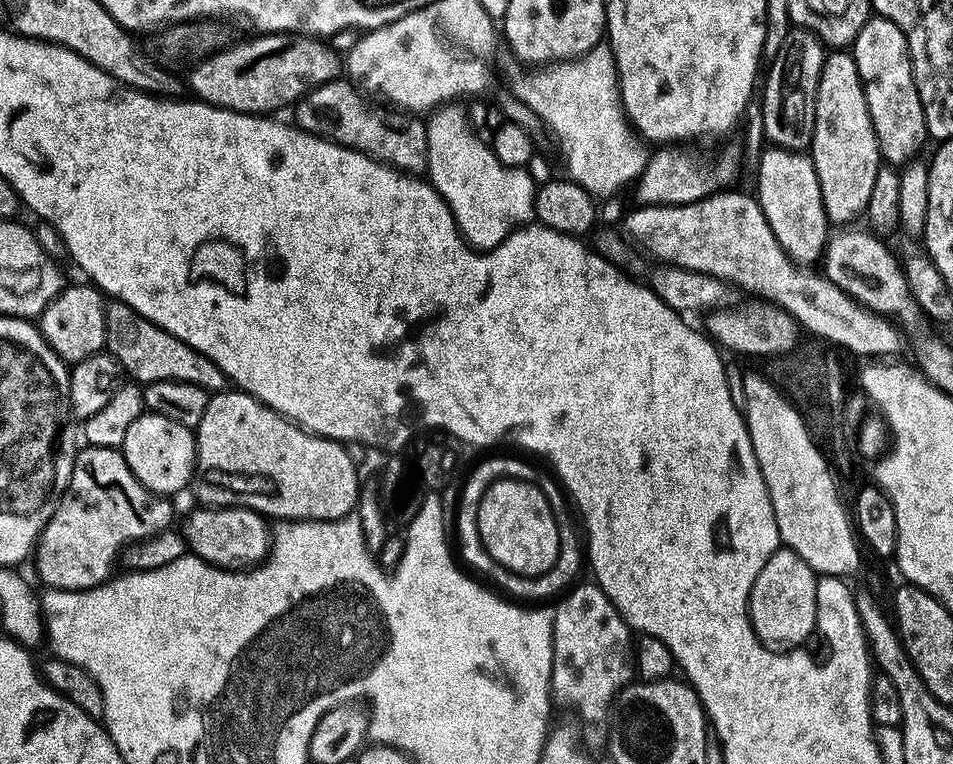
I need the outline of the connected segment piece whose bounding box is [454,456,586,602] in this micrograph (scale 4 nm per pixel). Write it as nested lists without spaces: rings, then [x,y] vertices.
[[[516,456],[486,457],[464,480],[464,489],[460,492],[460,505],[456,508],[456,536],[454,532],[454,544],[456,540],[457,545],[455,544],[455,547],[458,549],[459,559],[465,565],[468,563],[469,566],[467,565],[467,567],[473,573],[481,572],[482,575],[489,576],[497,584],[495,587],[501,593],[509,592],[509,594],[504,594],[520,602],[548,602],[551,596],[557,595],[556,597],[559,597],[561,594],[567,593],[577,583],[578,577],[576,575],[579,574],[580,567],[585,567],[586,556],[582,551],[582,540],[581,537],[580,540],[576,537],[574,529],[567,528],[567,526],[561,527],[558,558],[554,562],[554,566],[550,566],[550,570],[546,570],[540,576],[523,576],[517,572],[511,572],[509,568],[503,568],[486,550],[486,546],[482,542],[482,534],[478,534],[478,506],[482,502],[484,492],[490,490],[490,486],[494,482],[509,478],[528,478],[531,477],[531,472],[531,466],[526,461],[519,460]]]

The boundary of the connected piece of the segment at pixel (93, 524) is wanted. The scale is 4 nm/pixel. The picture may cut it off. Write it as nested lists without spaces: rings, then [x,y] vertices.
[[[81,447],[76,453],[68,489],[36,542],[34,561],[41,582],[48,588],[61,588],[67,592],[81,592],[107,584],[113,579],[117,571],[116,564],[118,568],[118,561],[128,545],[138,544],[154,534],[169,531],[172,503],[171,499],[149,492],[142,486],[142,482],[138,482],[138,478],[134,478],[120,448]]]

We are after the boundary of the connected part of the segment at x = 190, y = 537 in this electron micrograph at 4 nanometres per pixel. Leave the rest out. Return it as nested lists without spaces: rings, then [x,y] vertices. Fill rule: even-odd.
[[[196,506],[185,518],[182,531],[191,555],[198,560],[205,560],[213,568],[222,568],[229,572],[251,570],[263,564],[272,551],[269,521],[249,508]]]

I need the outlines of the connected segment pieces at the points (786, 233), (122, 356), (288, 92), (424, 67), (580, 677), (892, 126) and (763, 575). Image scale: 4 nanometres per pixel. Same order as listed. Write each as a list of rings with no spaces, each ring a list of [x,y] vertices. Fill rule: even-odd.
[[[775,146],[765,147],[755,171],[755,195],[774,236],[793,261],[810,266],[823,257],[830,236],[830,222],[825,214],[817,171],[811,157]]]
[[[112,302],[107,305],[107,310],[107,351],[111,352],[112,357],[123,366],[125,373],[133,381],[146,385],[163,380],[173,380],[202,386],[210,394],[225,391],[226,377],[223,370],[213,360],[206,358],[206,354],[194,350],[194,346],[182,342],[182,338],[174,338],[174,334],[142,318],[130,306]]]
[[[269,32],[267,34],[253,35],[253,40],[244,40],[241,44],[229,43],[227,46],[215,51],[210,56],[203,57],[191,65],[192,73],[186,78],[186,84],[192,87],[191,95],[197,100],[202,100],[206,104],[213,104],[215,108],[225,108],[231,112],[247,112],[249,114],[276,114],[279,108],[295,105],[296,101],[301,99],[305,94],[317,88],[319,84],[327,84],[330,80],[335,80],[341,75],[342,60],[331,43],[315,36],[302,36],[299,34],[289,34],[287,32]]]
[[[423,8],[381,28],[365,31],[354,48],[346,54],[346,76],[351,83],[359,86],[365,93],[377,92],[384,99],[381,101],[408,114],[428,114],[449,102],[479,97],[492,80],[492,72],[488,68],[489,61],[468,60],[464,52],[448,48],[448,44],[444,44],[444,40],[436,36],[436,24],[432,24],[432,16],[424,16]]]
[[[595,582],[577,583],[560,602],[552,617],[553,701],[572,707],[588,724],[603,725],[616,695],[633,679],[634,633]]]
[[[873,15],[862,26],[850,51],[858,66],[858,74],[866,94],[866,106],[870,110],[883,163],[903,166],[919,153],[916,151],[923,146],[924,140],[929,139],[922,102],[914,86],[906,38],[902,30],[894,26],[894,22],[890,22],[885,16]]]
[[[777,547],[758,568],[748,599],[748,621],[758,642],[771,652],[795,652],[816,632],[818,574],[794,550]]]

